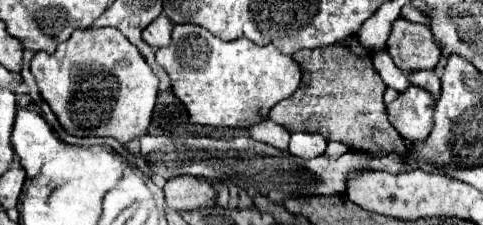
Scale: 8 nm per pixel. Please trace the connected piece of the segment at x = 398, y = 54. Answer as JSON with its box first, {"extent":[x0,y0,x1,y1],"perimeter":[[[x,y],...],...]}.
{"extent":[385,18,441,72],"perimeter":[[[397,18],[393,22],[385,48],[403,72],[435,70],[441,62],[441,48],[435,44],[431,28],[407,22],[405,18]]]}

